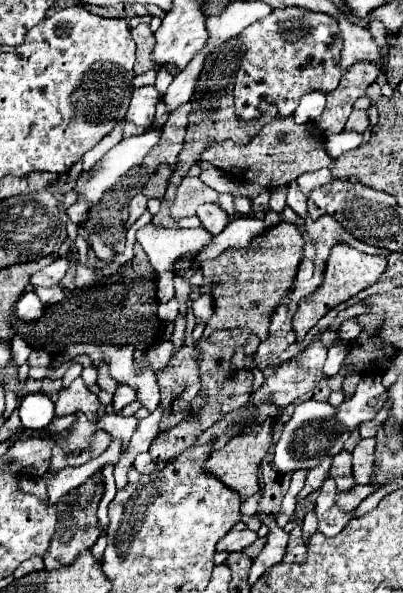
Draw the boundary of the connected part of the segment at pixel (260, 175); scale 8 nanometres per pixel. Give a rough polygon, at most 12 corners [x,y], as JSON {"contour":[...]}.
{"contour":[[276,116],[202,160],[264,188],[334,166],[312,122]]}

